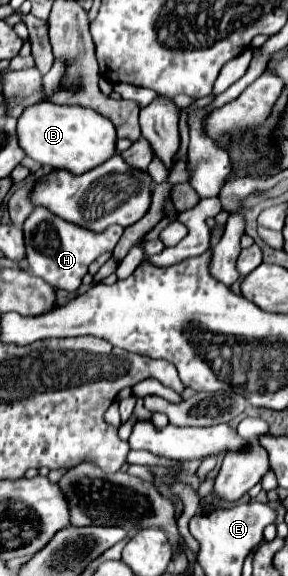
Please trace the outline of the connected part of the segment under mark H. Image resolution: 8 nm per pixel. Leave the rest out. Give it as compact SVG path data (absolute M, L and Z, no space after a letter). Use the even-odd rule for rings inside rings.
M35 207L31 217L23 225L25 245L27 245L27 261L29 271L35 277L45 279L55 289L77 291L81 279L87 275L87 267L103 253L113 253L115 243L119 243L123 235L123 227L111 225L103 233L93 233L83 227L75 227L73 223L65 223L43 207Z

